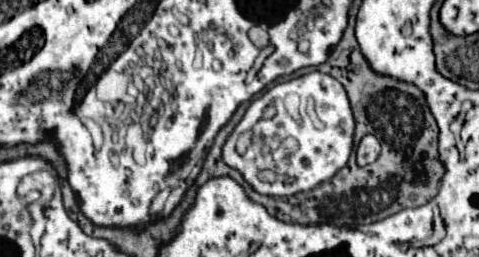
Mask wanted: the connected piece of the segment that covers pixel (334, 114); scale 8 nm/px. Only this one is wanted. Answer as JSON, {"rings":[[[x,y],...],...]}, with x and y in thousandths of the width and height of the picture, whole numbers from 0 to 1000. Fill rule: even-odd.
{"rings":[[[658,272],[610,311],[576,323],[543,377],[528,385],[466,568],[466,623],[478,646],[495,654],[537,747],[557,763],[612,763],[620,747],[649,739],[664,716],[687,704],[724,638],[737,591],[737,506],[737,436],[720,342],[695,296]],[[524,412],[537,412],[537,428],[524,428]],[[649,412],[662,467],[649,459]],[[557,420],[570,420],[574,451],[549,467],[549,432],[557,436]],[[516,498],[528,506],[528,560],[520,568],[511,607],[499,607],[491,584],[491,553],[499,521]],[[599,529],[620,537],[624,584],[599,623],[570,630],[566,591],[578,580]],[[541,537],[553,537],[553,553],[541,553]],[[545,669],[599,685],[599,724],[591,724],[591,693],[570,685],[570,700],[562,700],[549,693]]]}

